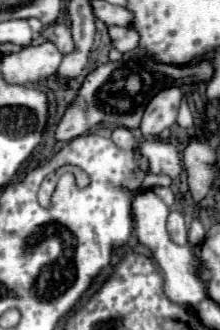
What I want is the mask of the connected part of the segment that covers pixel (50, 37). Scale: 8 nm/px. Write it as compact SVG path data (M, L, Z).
M51 24L51 26L45 26L43 32L37 36L35 44L43 44L43 42L53 42L61 54L69 54L73 52L75 44L73 44L73 38L71 38L71 30L65 26L65 24Z

